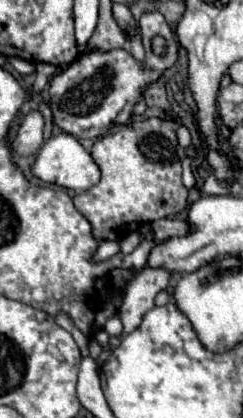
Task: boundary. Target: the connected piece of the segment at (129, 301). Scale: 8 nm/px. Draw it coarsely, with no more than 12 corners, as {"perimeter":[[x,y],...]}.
{"perimeter":[[138,272],[122,294],[122,334],[130,334],[154,308],[170,272]]}

